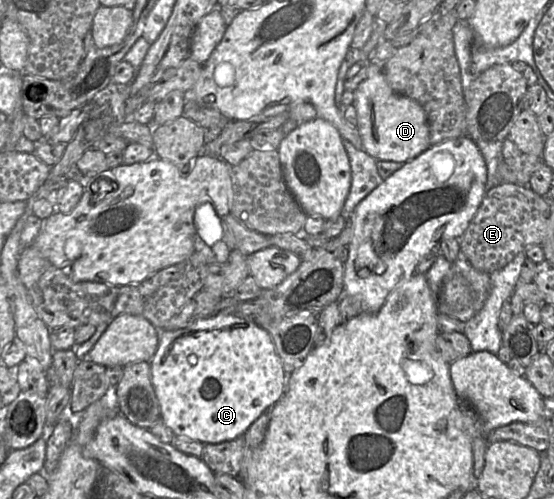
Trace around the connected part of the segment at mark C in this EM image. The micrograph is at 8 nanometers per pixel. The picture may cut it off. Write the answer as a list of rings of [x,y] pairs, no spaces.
[[[234,316],[200,318],[183,329],[160,331],[158,348],[150,360],[150,374],[165,425],[176,436],[204,444],[244,436],[253,422],[286,392],[285,370],[269,332],[252,319]]]

